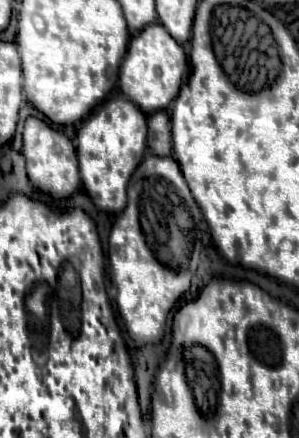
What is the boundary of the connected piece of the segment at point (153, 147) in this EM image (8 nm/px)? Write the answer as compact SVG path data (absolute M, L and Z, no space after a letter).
M160 110L148 118L148 150L158 156L172 156L172 130L168 112Z

